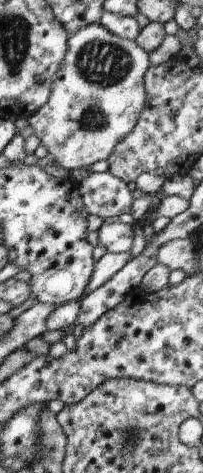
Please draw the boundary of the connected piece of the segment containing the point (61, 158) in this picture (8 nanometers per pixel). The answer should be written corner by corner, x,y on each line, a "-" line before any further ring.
99,23
88,25
71,34
69,51
66,52
57,76
54,77
53,93
48,103
27,119
33,134
40,139
48,154
52,155
56,165
70,172
78,171
110,157
116,145
136,127
142,111
148,104
145,75
151,65
149,53
136,41
118,37

